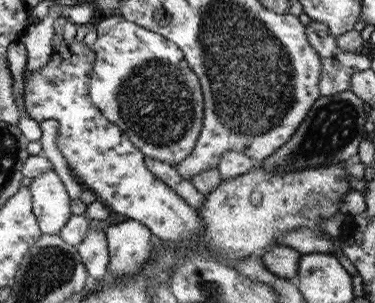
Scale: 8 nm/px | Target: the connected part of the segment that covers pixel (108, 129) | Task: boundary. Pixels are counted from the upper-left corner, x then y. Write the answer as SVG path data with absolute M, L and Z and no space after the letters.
M62 37L62 40L59 42L59 45L53 49L49 62L46 63L45 66L39 67L36 73L33 74L30 72L26 74L25 83L24 83L24 109L27 110L27 114L34 121L43 122L52 120L56 123L56 137L55 137L55 145L59 152L61 152L61 156L65 158L65 163L67 164L67 168L69 171L75 176L75 179L82 185L84 189L90 190L96 196L97 201L101 202L106 206L107 209L110 209L112 212L119 213L119 215L124 215L127 217L128 221L134 220L137 221L140 225L145 226L149 231L151 231L154 239L159 239L159 241L191 241L191 237L195 237L199 231L201 231L201 222L199 222L199 214L197 214L197 209L191 208L187 203L174 193L173 189L169 188L168 185L165 185L160 179L157 179L146 167L144 164L144 155L139 151L139 149L135 148L131 141L110 121L107 121L105 117L101 115L101 112L97 110L90 101L89 91L88 91L88 74L92 69L94 63L94 53L92 50L85 45L83 41L78 41L73 37L73 39L65 41Z

